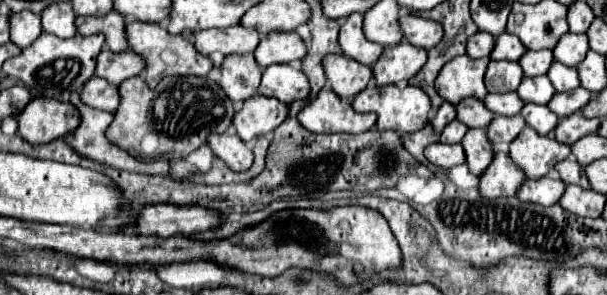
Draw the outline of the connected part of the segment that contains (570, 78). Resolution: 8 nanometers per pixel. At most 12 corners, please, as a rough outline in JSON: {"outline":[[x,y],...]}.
{"outline":[[553,61],[547,77],[555,91],[579,87],[575,67]]}

